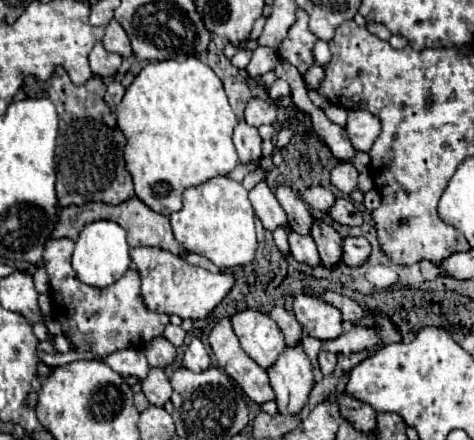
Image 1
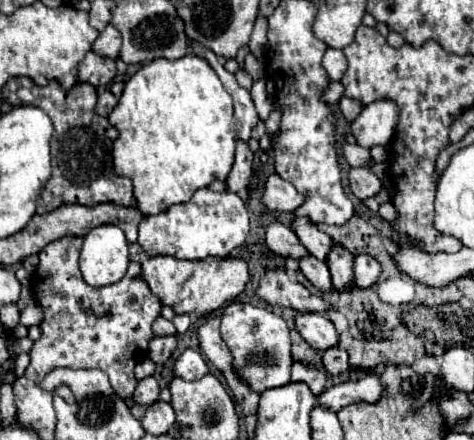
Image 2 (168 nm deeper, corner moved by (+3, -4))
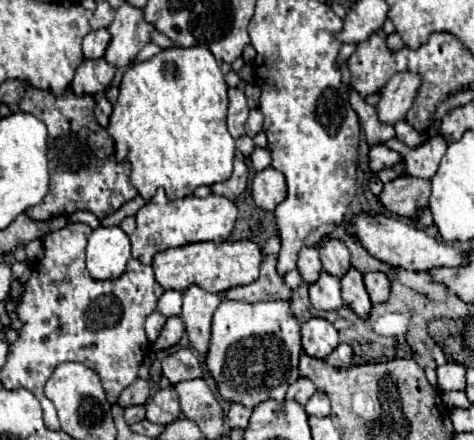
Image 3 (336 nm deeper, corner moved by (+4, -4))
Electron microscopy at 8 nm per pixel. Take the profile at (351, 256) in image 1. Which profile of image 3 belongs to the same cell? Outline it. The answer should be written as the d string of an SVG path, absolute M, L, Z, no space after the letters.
M368 272L368 274L364 274L364 284L366 284L366 290L370 294L372 304L388 300L390 282L388 282L386 274L382 274L382 272Z

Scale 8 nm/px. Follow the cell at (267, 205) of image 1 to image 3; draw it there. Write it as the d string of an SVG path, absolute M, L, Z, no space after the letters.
M306 248L302 250L300 258L298 258L298 272L302 274L302 280L304 284L314 284L320 274L322 274L322 264L320 264L320 258L318 258L318 250L316 248Z

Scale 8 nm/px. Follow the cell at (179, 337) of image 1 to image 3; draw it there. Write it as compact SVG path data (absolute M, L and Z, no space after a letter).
M152 312L152 314L146 318L144 330L146 330L146 338L148 338L152 344L156 342L156 338L158 338L164 322L166 322L166 318L164 318L160 312Z

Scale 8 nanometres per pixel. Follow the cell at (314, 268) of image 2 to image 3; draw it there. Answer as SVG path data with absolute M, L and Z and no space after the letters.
M322 272L318 282L310 286L310 300L316 310L338 310L344 306L340 296L340 280Z

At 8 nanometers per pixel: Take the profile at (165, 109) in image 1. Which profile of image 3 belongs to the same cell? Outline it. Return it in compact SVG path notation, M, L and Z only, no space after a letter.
M190 46L190 48L166 48L160 54L152 56L146 62L134 62L122 76L122 84L120 84L120 96L118 102L114 104L112 116L110 116L110 126L108 126L108 134L114 138L116 142L116 158L118 160L128 160L132 170L130 170L130 182L134 184L134 188L138 190L138 194L148 202L158 188L166 190L166 196L170 200L174 198L184 198L190 196L198 186L212 186L216 182L224 182L226 178L230 178L232 174L232 162L234 162L234 138L228 134L226 130L226 110L228 110L228 86L224 82L224 74L216 62L216 58L212 56L212 52L204 46Z

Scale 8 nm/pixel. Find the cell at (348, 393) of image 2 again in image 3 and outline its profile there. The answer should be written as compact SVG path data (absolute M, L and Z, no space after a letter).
M316 392L310 400L308 400L308 404L306 404L306 414L310 414L310 416L328 416L330 414L330 400L326 398L326 394L322 394L322 392Z

